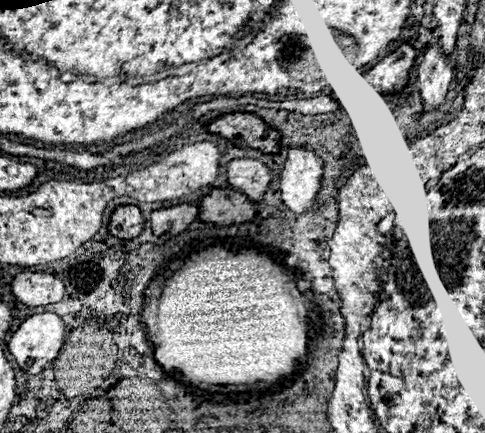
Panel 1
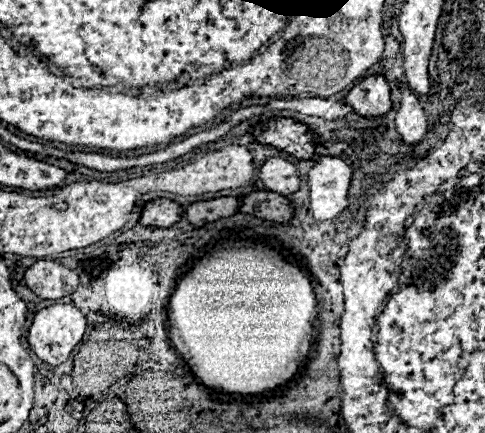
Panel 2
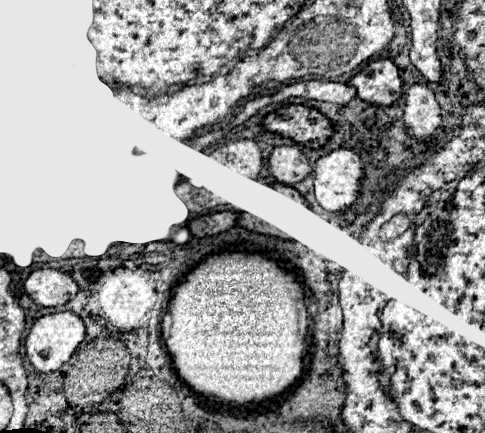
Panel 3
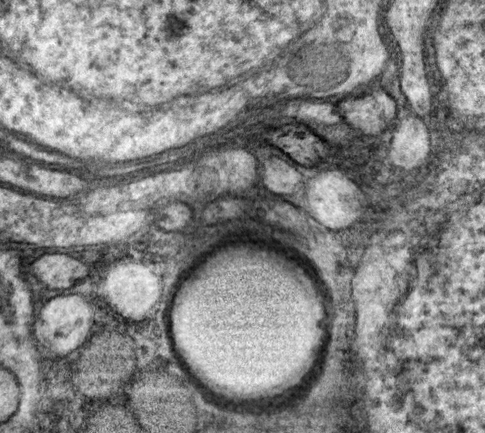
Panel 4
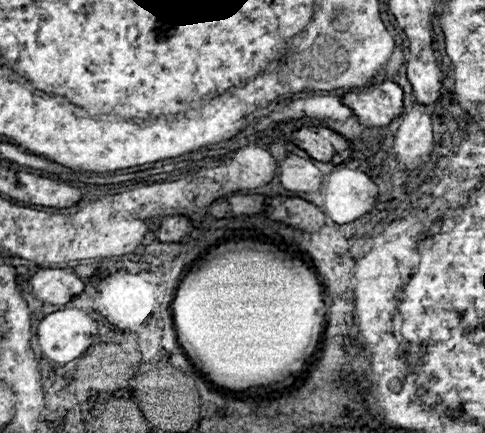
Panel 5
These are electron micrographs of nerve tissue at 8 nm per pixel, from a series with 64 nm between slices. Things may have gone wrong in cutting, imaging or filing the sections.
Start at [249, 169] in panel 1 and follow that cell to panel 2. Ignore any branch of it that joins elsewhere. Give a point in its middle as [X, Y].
[279, 176]

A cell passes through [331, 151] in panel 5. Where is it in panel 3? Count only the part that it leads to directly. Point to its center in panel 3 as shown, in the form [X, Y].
[306, 126]

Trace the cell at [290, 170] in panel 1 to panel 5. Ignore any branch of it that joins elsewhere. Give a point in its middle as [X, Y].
[351, 194]

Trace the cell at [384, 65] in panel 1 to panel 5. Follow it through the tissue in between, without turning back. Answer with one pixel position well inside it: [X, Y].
[378, 109]

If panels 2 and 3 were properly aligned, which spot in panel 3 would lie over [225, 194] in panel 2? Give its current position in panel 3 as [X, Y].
[218, 207]

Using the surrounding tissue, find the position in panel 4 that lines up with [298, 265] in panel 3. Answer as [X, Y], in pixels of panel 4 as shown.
[309, 257]

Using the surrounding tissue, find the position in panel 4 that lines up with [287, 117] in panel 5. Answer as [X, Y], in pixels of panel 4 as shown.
[277, 123]

